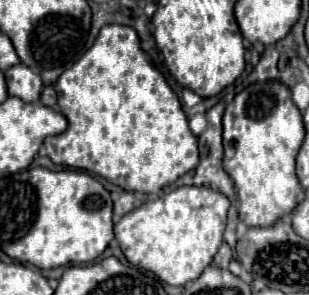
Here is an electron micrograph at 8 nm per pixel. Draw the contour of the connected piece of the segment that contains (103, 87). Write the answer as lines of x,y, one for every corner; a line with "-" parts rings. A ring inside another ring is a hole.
108,24
100,30
98,38
94,40
92,48
68,70
64,70
56,82
56,94
58,94
58,108
60,112
66,116
68,120
68,128
62,132
62,134
56,134
56,136
50,136
44,140
44,146
48,150
48,156
54,164
64,164
68,168
78,168
78,170
88,170
92,174
98,174
102,178
106,178
108,182
124,188
126,192
144,192
144,194
150,194
150,192
158,192
162,190
164,186
176,182
180,176
184,176
186,172
194,170
198,166
198,140
196,136
190,132
188,128
188,120
182,112
182,106
180,106
180,100
176,98
176,94
172,92
172,88
166,84
164,76
150,64
146,52
140,48
140,40
138,40
138,34
128,28
128,26
118,26
118,24

